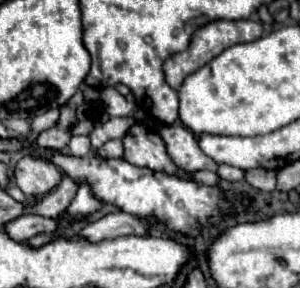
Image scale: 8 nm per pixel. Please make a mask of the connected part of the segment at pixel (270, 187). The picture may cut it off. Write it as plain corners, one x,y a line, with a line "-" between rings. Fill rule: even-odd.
255,168
245,172
245,180
263,192
273,192
275,190
275,170
265,170
265,168

